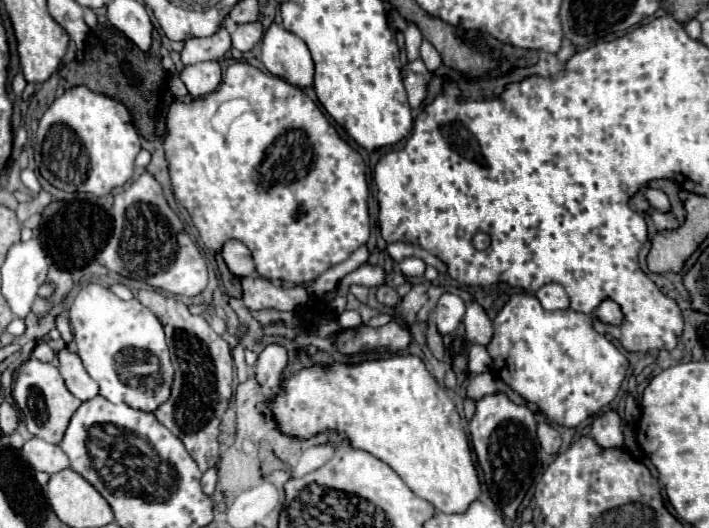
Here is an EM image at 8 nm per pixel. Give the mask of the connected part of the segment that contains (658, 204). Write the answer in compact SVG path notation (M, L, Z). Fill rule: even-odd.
M647 190L645 198L647 198L647 202L649 202L649 206L653 210L657 210L657 212L671 212L671 202L669 202L665 192L661 192L661 190Z

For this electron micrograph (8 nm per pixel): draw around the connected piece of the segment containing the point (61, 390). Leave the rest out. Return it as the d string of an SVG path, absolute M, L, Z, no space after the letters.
M29 358L27 362L23 362L17 368L15 382L13 382L13 400L25 418L27 430L33 436L39 436L51 444L59 444L63 440L65 428L67 428L73 412L81 406L81 400L77 400L65 388L59 370L53 364L39 362L37 358Z

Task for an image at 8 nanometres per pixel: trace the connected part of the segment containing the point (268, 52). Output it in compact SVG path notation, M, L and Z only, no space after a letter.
M271 24L261 40L261 62L273 76L305 88L313 84L313 60L307 44L279 24Z

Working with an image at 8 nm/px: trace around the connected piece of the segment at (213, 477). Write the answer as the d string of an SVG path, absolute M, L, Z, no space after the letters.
M209 468L209 472L205 472L203 478L201 478L203 492L205 492L207 496L213 496L213 492L215 492L215 484L217 484L217 470L215 470L215 468Z

